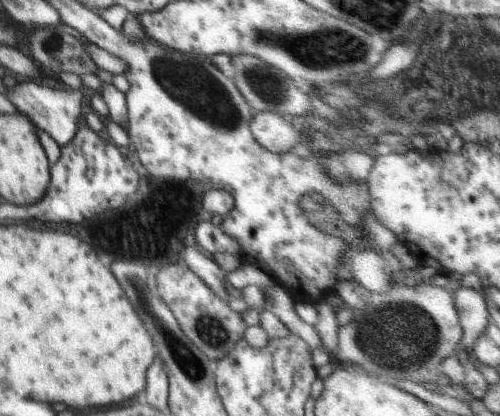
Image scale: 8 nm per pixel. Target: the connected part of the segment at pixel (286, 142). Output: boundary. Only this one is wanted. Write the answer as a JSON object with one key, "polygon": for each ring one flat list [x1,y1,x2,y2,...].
{"polygon":[[272,111,255,112,250,125,254,138,266,150,279,155,290,152,296,144,304,141,304,135,292,123]]}

